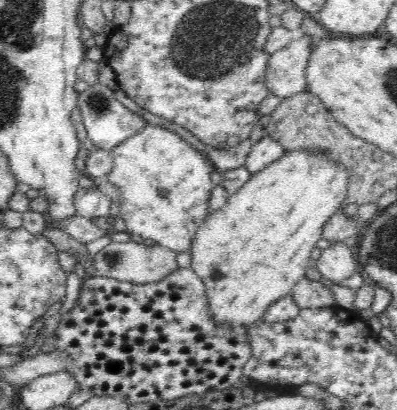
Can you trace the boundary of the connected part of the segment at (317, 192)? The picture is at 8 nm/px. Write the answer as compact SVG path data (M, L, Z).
M292 150L285 152L278 161L274 161L274 163L267 165L259 173L252 175L244 187L240 187L237 193L232 194L228 198L224 207L208 214L204 223L200 225L196 233L194 233L194 237L192 237L190 267L198 274L198 277L204 281L206 294L208 294L208 309L212 311L213 319L217 323L226 323L233 327L250 327L263 319L266 308L271 303L291 294L294 286L306 275L306 270L309 267L308 265L310 265L310 257L312 257L310 253L312 253L312 249L316 247L316 243L322 239L322 229L324 229L324 225L326 225L328 219L331 219L335 213L340 212L342 201L346 201L351 176L352 173L348 168L340 166L340 164L334 162L334 160L328 160L326 154L322 154L322 152L318 154L318 152L310 152L310 150Z

